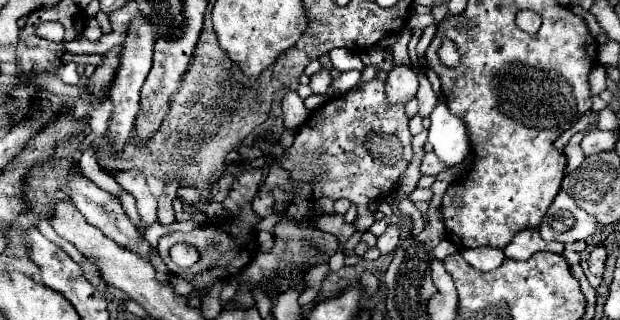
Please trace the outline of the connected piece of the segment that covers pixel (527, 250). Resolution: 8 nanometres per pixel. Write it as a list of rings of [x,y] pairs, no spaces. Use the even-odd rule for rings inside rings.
[[[526,228],[526,230],[520,230],[502,252],[508,258],[514,258],[514,260],[528,260],[532,254],[536,254],[540,250],[562,254],[564,244],[560,244],[560,242],[546,242],[546,240],[540,238],[538,230]]]

